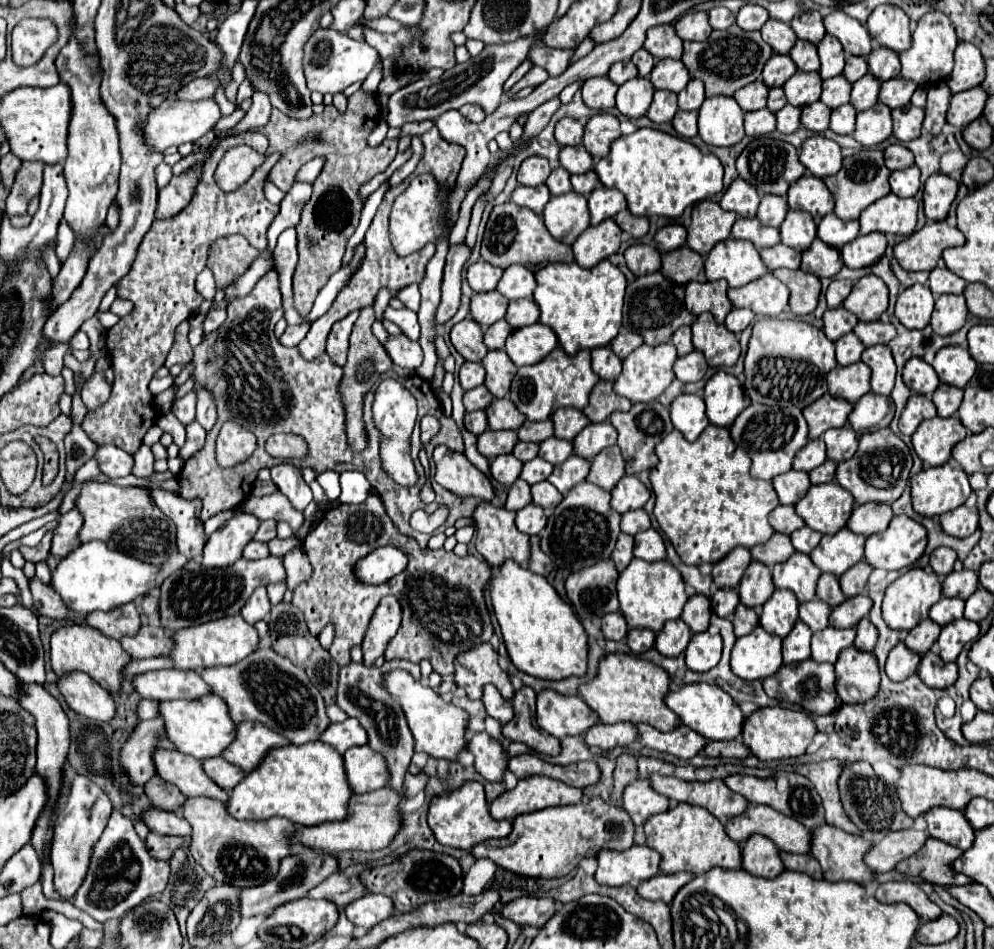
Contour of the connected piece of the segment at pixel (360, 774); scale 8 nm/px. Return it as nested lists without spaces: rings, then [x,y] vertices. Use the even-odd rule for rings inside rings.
[[[355,746],[343,754],[349,784],[355,794],[373,792],[389,784],[387,762],[369,746]]]

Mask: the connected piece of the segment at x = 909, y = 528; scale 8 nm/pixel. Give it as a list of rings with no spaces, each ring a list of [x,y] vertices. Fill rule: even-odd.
[[[893,516],[885,532],[871,534],[865,544],[865,560],[873,568],[901,570],[915,564],[927,546],[925,528],[913,518]]]

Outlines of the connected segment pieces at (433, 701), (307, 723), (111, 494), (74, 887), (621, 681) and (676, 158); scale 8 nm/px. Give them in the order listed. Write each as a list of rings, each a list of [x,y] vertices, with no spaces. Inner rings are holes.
[[[393,670],[385,674],[385,688],[401,702],[409,728],[415,736],[415,752],[425,752],[433,758],[445,758],[449,762],[455,762],[459,752],[467,746],[465,730],[469,724],[469,714],[451,702],[443,702],[443,698],[433,688],[423,686],[405,670]]]
[[[259,648],[253,656],[247,656],[231,668],[207,668],[201,678],[213,688],[213,694],[221,696],[233,720],[239,722],[263,722],[287,736],[293,744],[307,744],[319,740],[319,736],[331,724],[325,714],[325,702],[319,690],[309,682],[305,670],[297,668],[289,658],[279,656],[271,648]]]
[[[91,482],[83,488],[75,506],[85,520],[79,532],[81,542],[101,540],[113,550],[157,566],[165,564],[177,550],[173,522],[169,522],[169,518],[165,518],[165,514],[153,504],[153,498],[145,488],[121,488],[113,484]]]
[[[77,774],[71,782],[71,794],[65,804],[65,808],[57,814],[55,818],[55,828],[53,828],[53,844],[51,844],[51,862],[55,868],[55,890],[61,896],[75,896],[81,882],[87,876],[89,870],[89,860],[93,854],[95,842],[101,838],[107,820],[111,816],[111,802],[107,794],[93,784],[87,776]]]
[[[609,654],[599,664],[599,674],[589,684],[579,686],[579,696],[593,708],[603,724],[617,724],[617,722],[645,722],[657,726],[661,732],[675,730],[681,722],[677,714],[673,714],[665,706],[665,696],[669,694],[669,674],[643,658],[635,658],[631,654]]]
[[[639,128],[611,144],[607,158],[595,164],[603,186],[617,188],[625,194],[633,216],[677,218],[695,202],[711,198],[723,190],[723,166],[715,154],[701,154],[689,140],[653,130]]]

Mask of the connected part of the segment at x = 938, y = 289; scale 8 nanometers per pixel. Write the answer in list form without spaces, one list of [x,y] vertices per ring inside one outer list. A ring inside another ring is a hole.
[[[935,268],[929,274],[929,288],[931,288],[931,292],[935,296],[941,296],[941,294],[963,294],[965,280],[961,280],[959,276],[955,276],[947,268]]]

